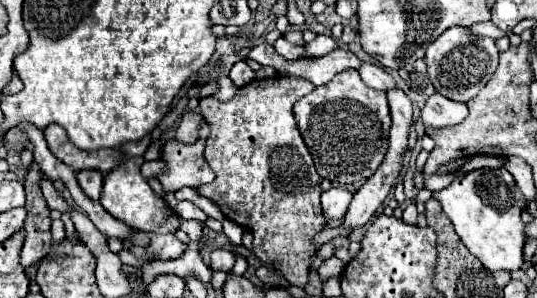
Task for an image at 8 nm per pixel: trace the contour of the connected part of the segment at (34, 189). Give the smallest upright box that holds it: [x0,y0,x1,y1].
[21,162,51,268]

